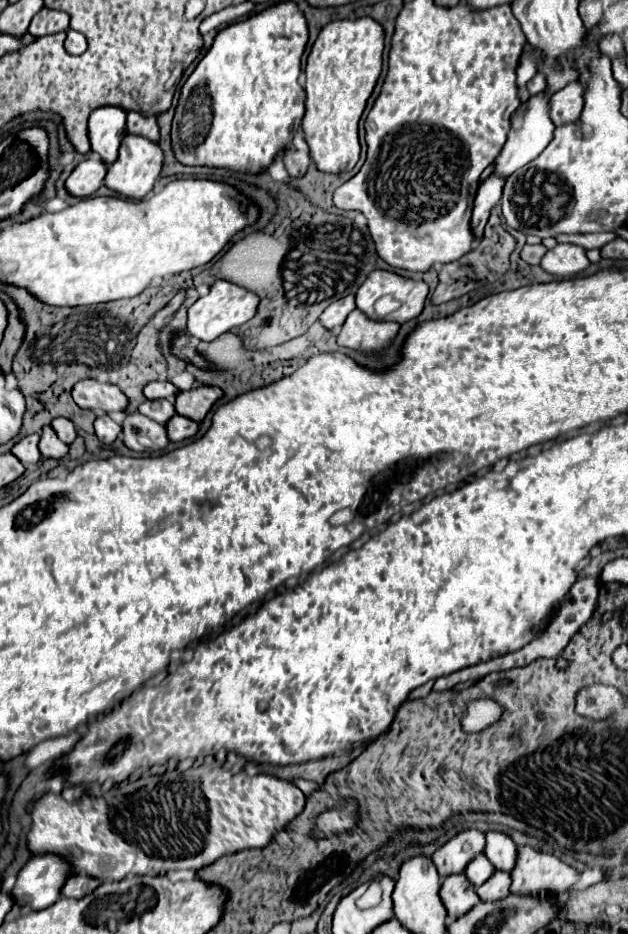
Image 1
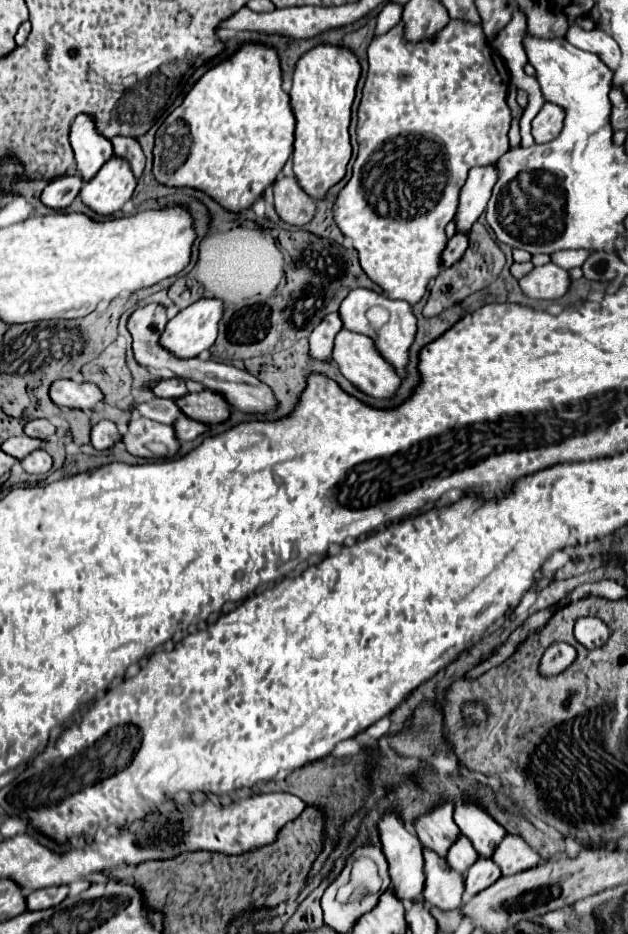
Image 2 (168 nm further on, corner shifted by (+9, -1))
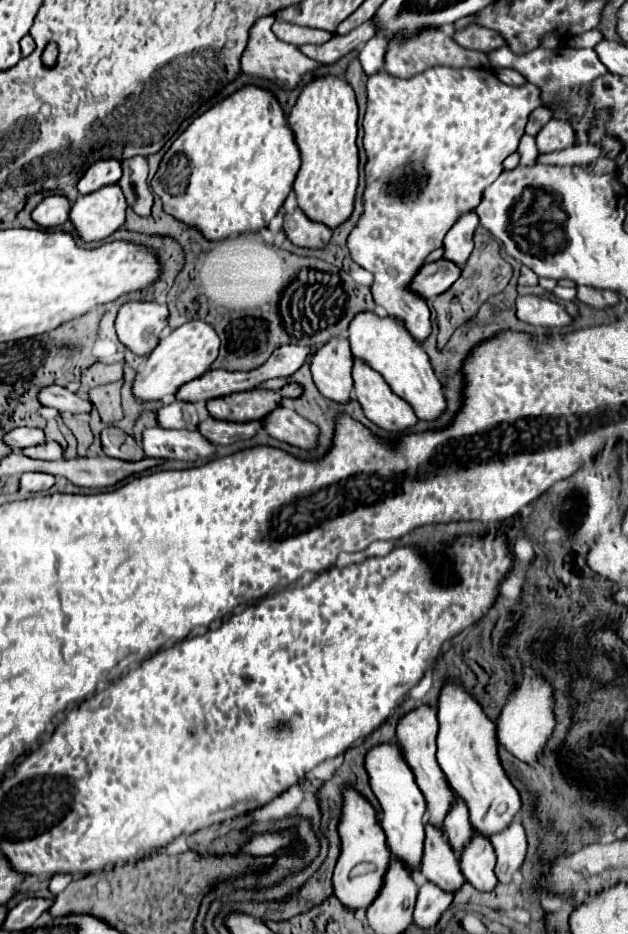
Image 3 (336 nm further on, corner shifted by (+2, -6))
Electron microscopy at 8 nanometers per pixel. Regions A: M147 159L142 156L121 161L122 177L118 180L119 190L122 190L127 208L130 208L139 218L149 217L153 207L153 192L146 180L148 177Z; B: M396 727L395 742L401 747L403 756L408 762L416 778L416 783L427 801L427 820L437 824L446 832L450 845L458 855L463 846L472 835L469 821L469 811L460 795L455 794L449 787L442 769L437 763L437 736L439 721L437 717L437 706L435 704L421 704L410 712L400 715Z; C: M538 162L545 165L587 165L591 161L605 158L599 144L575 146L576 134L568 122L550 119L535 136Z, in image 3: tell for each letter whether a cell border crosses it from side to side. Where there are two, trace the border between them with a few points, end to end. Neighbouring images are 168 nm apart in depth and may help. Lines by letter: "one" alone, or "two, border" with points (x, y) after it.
A: one
B: two, border (455, 794), (452, 803), (443, 817), (443, 827)
C: two, border (574, 146), (556, 151), (539, 154)

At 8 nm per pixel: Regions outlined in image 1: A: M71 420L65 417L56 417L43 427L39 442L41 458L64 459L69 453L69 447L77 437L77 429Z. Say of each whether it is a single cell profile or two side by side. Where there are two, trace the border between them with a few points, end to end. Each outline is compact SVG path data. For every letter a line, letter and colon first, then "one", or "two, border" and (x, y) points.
A: two, border (49, 423), (55, 434), (67, 445)

